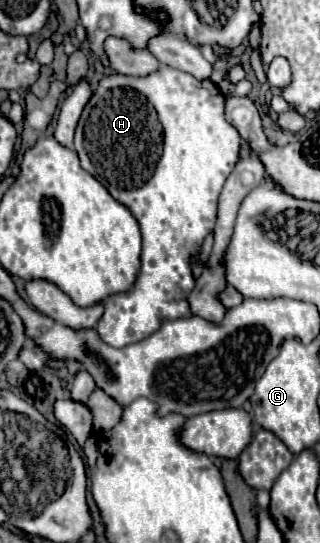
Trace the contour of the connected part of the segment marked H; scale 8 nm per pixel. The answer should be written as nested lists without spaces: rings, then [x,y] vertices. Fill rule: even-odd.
[[[160,66],[148,76],[108,74],[98,82],[84,106],[74,136],[80,166],[136,216],[142,234],[142,266],[132,290],[106,298],[104,314],[96,324],[102,340],[114,348],[144,340],[160,328],[160,320],[176,320],[190,314],[188,294],[196,286],[192,258],[214,228],[218,196],[242,144],[238,130],[224,116],[224,106],[226,98],[210,78],[198,80],[168,66]]]

